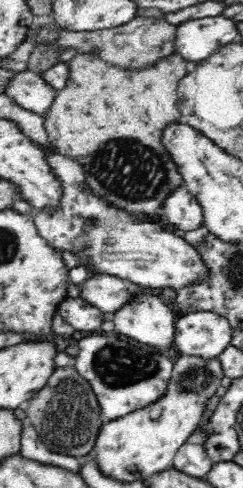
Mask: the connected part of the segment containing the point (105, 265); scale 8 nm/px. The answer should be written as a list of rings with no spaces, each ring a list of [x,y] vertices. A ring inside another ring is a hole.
[[[61,154],[49,155],[54,170],[65,183],[66,195],[62,210],[41,210],[33,214],[39,235],[59,252],[68,250],[81,255],[84,265],[94,272],[115,275],[143,287],[171,287],[175,291],[189,286],[206,285],[214,278],[210,264],[199,252],[197,245],[171,233],[155,222],[143,222],[131,215],[108,206],[89,191],[81,165]],[[83,243],[90,243],[91,251],[84,251]]]

